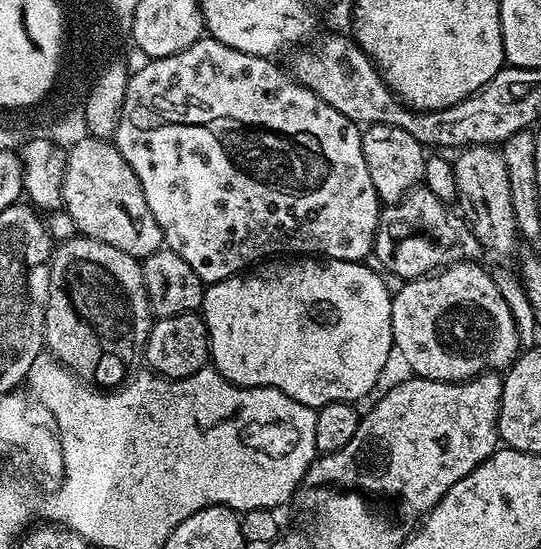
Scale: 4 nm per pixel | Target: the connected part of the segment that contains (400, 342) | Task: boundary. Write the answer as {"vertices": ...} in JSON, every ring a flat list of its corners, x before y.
{"vertices":[[453,263,396,288,391,305,393,342,414,376,460,383,486,371,500,372,517,358,522,344,513,311,496,281,479,264]]}

